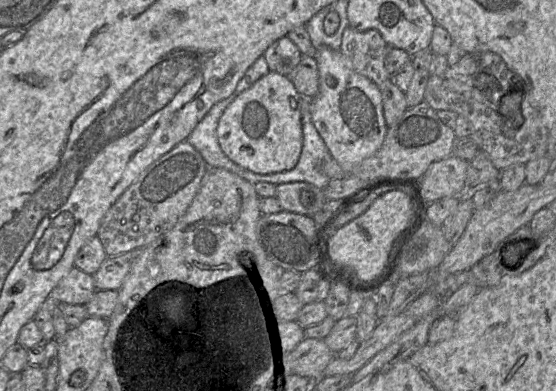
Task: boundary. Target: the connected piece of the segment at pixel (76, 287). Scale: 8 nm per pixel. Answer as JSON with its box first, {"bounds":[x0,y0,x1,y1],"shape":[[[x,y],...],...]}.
{"bounds":[49,267,96,306],"shape":[[[73,267],[49,296],[56,298],[60,304],[85,306],[96,291],[92,275]]]}

